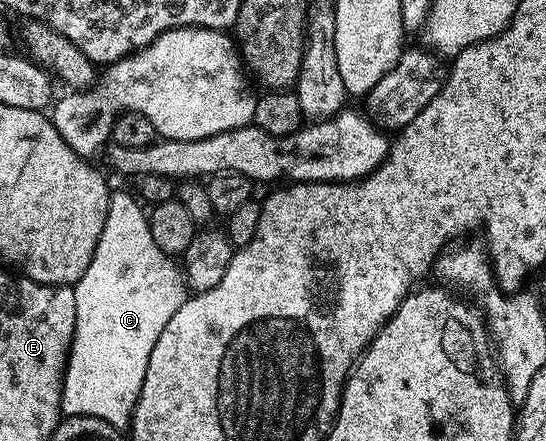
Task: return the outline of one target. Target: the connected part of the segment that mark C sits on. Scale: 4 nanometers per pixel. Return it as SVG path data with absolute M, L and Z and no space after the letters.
M121 189L112 190L110 195L109 209L106 212L105 225L102 228L101 239L98 240L94 249L93 259L90 260L89 267L86 268L85 275L81 277L74 288L74 315L75 329L74 339L71 341L71 348L68 350L67 363L64 368L63 393L62 393L62 414L68 417L95 414L106 421L117 422L128 420L134 412L135 405L139 401L141 387L144 385L145 371L148 369L149 356L152 355L153 347L156 346L157 339L161 337L162 331L168 326L170 319L178 312L181 301L178 301L177 287L175 285L175 269L171 263L172 258L157 247L153 240L150 227L150 220L146 212L142 211L140 205L134 197L127 191Z

